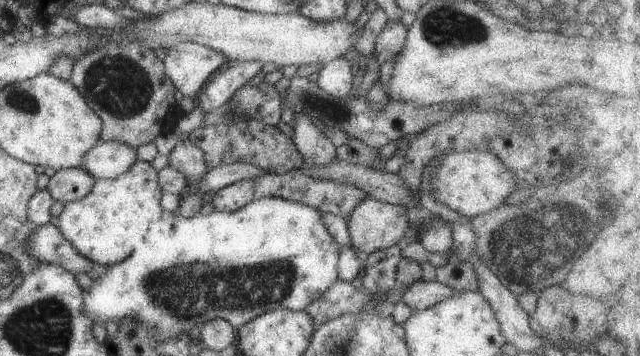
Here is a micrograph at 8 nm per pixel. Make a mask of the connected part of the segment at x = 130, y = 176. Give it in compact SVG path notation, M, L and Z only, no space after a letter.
M135 160L123 175L99 178L81 199L64 204L58 215L60 234L79 255L97 265L125 259L142 242L146 226L163 212L159 207L162 189L150 162Z

